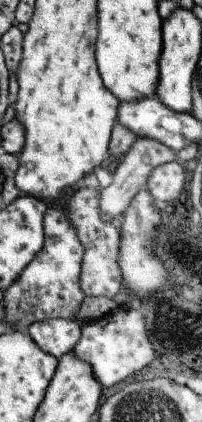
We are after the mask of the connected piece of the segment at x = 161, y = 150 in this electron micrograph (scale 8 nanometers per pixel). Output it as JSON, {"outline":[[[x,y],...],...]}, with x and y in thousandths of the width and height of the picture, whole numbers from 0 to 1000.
{"outline":[[[673,325],[649,346],[624,355],[609,382],[589,386],[554,412],[550,434],[495,450],[490,493],[495,514],[510,524],[550,524],[569,514],[599,514],[604,502],[629,493],[644,474],[698,448],[723,445],[738,410],[807,386],[881,379],[871,360],[832,346],[797,341],[782,332],[738,325]]]}

